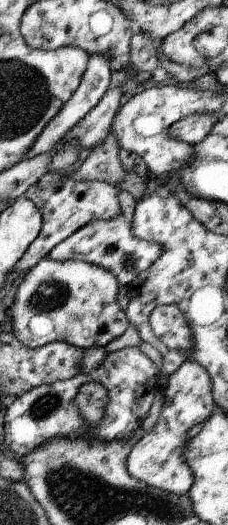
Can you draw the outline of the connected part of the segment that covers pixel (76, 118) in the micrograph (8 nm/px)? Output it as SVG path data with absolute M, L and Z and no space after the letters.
M90 55L89 68L85 72L85 76L82 78L81 84L78 86L77 92L74 96L62 106L62 109L55 116L54 120L42 130L39 134L35 144L31 147L31 150L26 154L23 159L31 158L32 156L50 151L53 147L58 146L58 142L62 139L62 136L75 126L76 122L79 122L95 105L103 98L103 95L107 92L110 85L110 78L112 77L112 70L110 69L110 57L105 55Z

